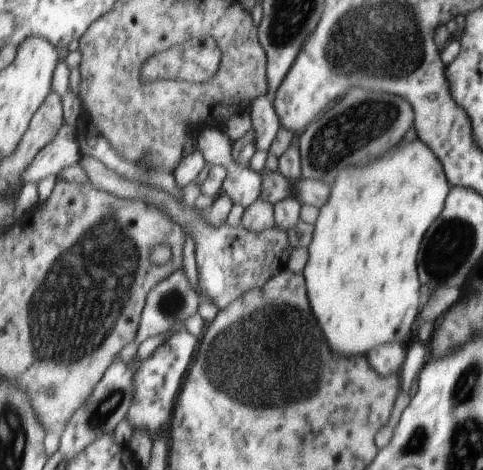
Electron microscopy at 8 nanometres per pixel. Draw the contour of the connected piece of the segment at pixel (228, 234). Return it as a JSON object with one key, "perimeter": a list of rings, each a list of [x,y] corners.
{"perimeter":[[[82,153],[78,164],[98,189],[122,199],[145,199],[148,203],[163,209],[184,228],[185,232],[194,236],[199,290],[216,303],[221,311],[233,301],[245,298],[251,292],[263,292],[268,280],[285,270],[288,264],[293,248],[287,232],[281,226],[265,229],[262,233],[251,232],[242,224],[238,227],[229,224],[211,227],[204,220],[204,212],[197,214],[193,207],[181,205],[172,194],[163,189],[119,176],[94,156]]]}

